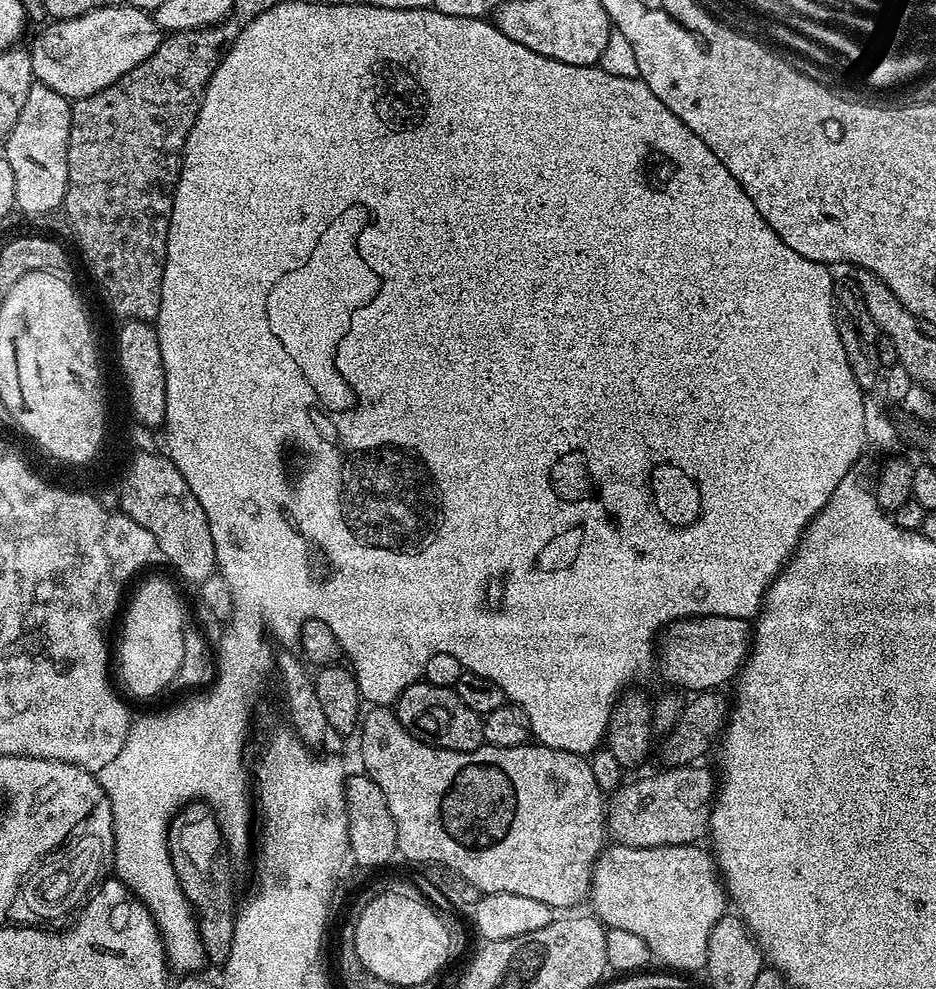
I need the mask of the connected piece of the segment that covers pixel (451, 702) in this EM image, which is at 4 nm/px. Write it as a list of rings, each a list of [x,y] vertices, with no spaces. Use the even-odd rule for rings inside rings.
[[[417,682],[396,699],[394,711],[398,722],[414,738],[432,744],[436,748],[473,752],[484,743],[484,722],[477,712],[470,710],[462,698],[451,688]]]

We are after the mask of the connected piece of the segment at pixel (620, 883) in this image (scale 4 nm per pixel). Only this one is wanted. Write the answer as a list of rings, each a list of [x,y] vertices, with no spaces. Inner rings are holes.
[[[619,842],[613,845],[613,848],[611,845],[601,853],[592,871],[591,911],[605,926],[638,934],[638,938],[642,938],[652,951],[653,957],[664,964],[672,964],[674,971],[703,973],[712,926],[721,918],[724,909],[720,908],[730,904],[729,897],[722,891],[722,877],[714,867],[713,853],[708,850],[703,852],[699,843],[658,846],[647,850]]]

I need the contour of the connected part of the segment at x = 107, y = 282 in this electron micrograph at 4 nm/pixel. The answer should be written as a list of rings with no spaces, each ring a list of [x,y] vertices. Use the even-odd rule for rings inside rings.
[[[225,19],[212,27],[202,28],[199,31],[173,32],[165,35],[160,45],[150,58],[146,58],[141,65],[135,66],[124,77],[118,78],[110,86],[106,86],[101,92],[94,93],[90,97],[82,97],[72,104],[72,121],[70,122],[70,138],[68,139],[68,189],[64,195],[62,212],[68,215],[72,228],[76,231],[76,240],[80,243],[80,252],[84,255],[84,264],[88,267],[90,275],[96,279],[104,300],[120,315],[121,321],[146,320],[155,321],[160,303],[162,302],[162,274],[166,262],[166,246],[168,245],[168,224],[172,221],[172,197],[173,186],[180,180],[180,167],[184,165],[184,144],[188,140],[190,130],[196,127],[196,119],[200,113],[200,107],[206,94],[206,86],[214,74],[214,70],[220,64],[222,50],[232,47],[232,43],[238,38],[242,27],[241,21]],[[140,284],[148,287],[148,292],[136,292]]]

